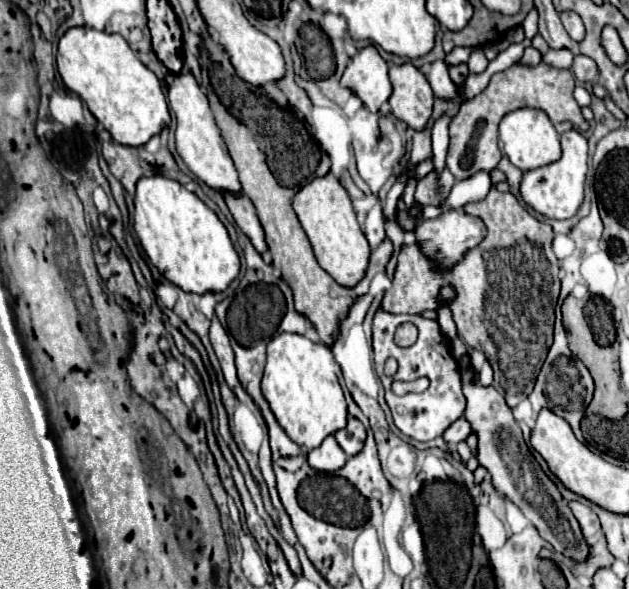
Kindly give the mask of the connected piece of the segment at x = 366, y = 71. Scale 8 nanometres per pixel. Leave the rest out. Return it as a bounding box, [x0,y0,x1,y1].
[341,45,391,113]

